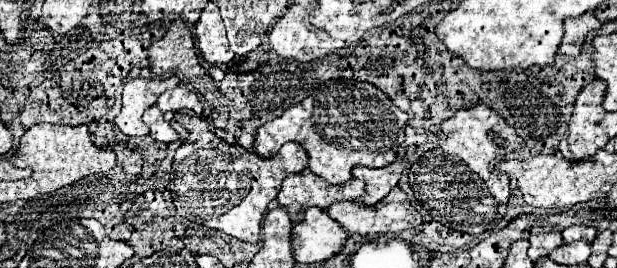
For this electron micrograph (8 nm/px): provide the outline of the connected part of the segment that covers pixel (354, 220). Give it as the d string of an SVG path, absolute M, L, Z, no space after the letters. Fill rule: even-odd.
M394 188L394 192L390 192L386 196L386 200L378 202L376 206L366 206L362 202L334 202L328 210L330 218L334 218L346 232L350 234L384 234L384 232L402 232L408 228L416 228L422 222L422 216L414 210L414 206L408 202L406 194L400 188Z

